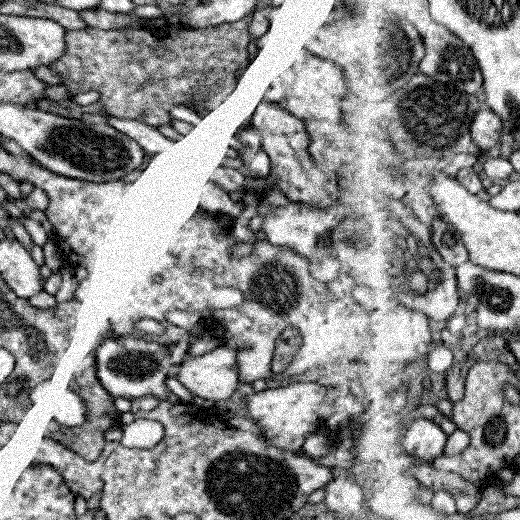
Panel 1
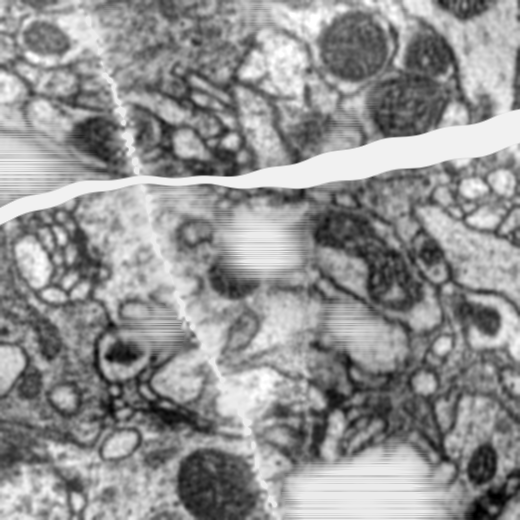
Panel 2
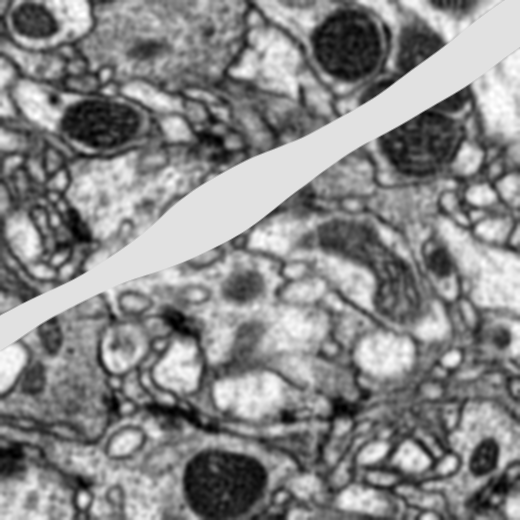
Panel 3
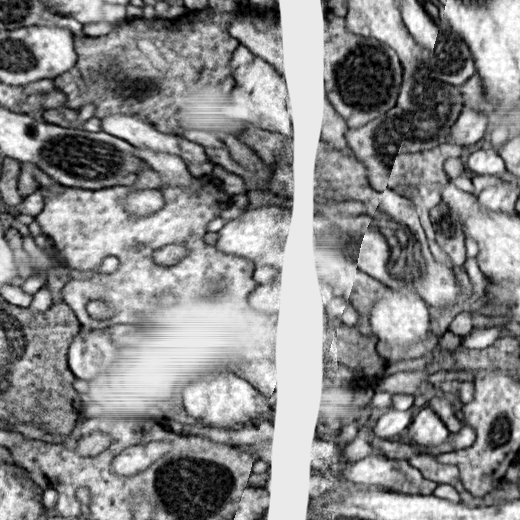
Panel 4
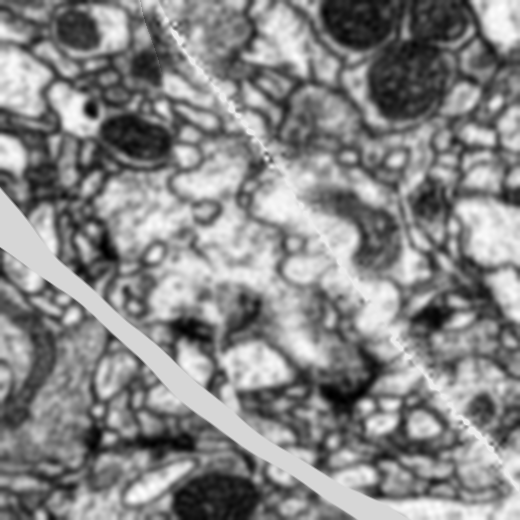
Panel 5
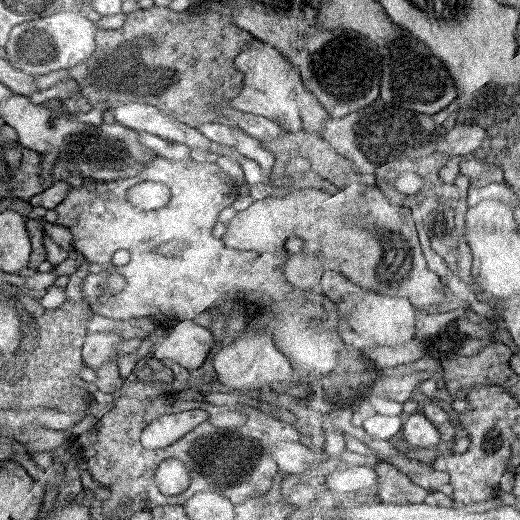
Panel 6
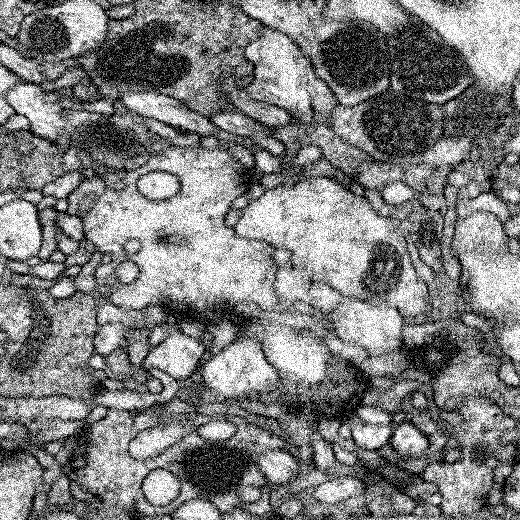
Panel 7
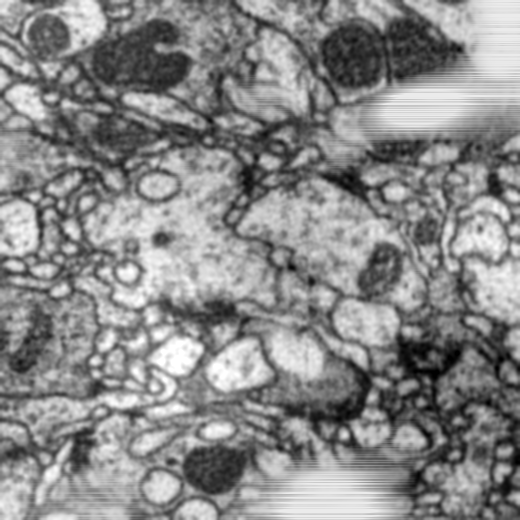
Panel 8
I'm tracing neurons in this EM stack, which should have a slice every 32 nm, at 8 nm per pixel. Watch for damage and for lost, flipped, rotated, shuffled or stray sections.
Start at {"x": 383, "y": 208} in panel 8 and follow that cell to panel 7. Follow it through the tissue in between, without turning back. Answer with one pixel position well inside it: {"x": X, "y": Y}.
{"x": 427, "y": 224}

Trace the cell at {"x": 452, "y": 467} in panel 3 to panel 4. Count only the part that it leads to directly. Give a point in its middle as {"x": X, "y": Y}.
{"x": 465, "y": 440}

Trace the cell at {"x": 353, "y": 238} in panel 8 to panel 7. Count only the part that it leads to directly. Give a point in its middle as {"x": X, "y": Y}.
{"x": 333, "y": 235}

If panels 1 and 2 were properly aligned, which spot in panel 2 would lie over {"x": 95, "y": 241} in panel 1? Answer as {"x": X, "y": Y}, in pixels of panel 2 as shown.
{"x": 123, "y": 242}

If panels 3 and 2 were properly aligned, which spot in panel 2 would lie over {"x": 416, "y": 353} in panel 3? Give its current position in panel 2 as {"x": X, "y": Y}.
{"x": 407, "y": 339}

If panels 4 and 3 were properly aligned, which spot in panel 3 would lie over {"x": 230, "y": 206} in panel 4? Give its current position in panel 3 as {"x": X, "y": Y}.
{"x": 228, "y": 161}

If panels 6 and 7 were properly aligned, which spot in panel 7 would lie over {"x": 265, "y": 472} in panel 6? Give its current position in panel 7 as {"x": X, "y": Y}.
{"x": 254, "y": 483}

